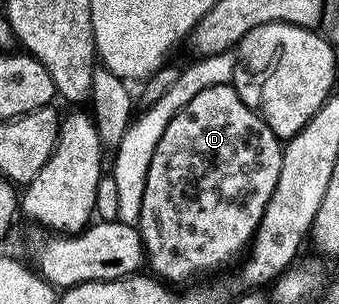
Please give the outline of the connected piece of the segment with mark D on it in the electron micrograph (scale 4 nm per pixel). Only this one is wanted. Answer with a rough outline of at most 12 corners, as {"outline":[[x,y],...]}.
{"outline":[[234,86],[165,126],[137,225],[183,286],[242,257],[283,144]]}

